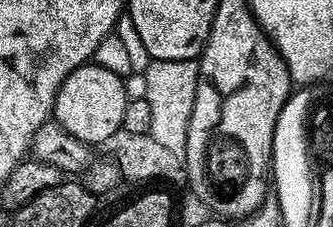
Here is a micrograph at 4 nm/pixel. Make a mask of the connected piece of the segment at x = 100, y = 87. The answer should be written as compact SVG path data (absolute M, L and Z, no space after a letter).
M91 61L82 64L62 83L54 102L53 118L68 133L89 145L100 145L122 129L128 102L123 76Z

